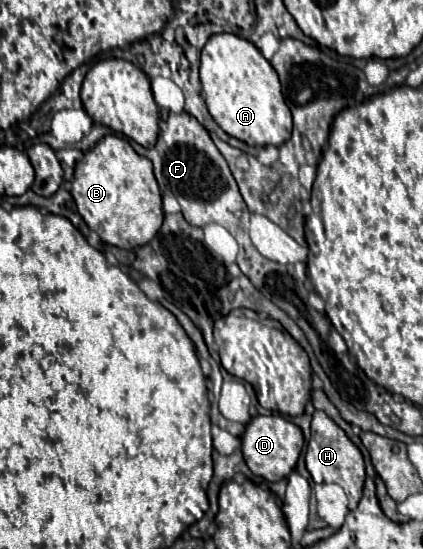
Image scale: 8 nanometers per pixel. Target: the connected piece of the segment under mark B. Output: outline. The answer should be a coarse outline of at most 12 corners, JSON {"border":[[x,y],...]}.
{"border":[[100,138],[72,196],[106,244],[148,244],[164,218],[152,162]]}

